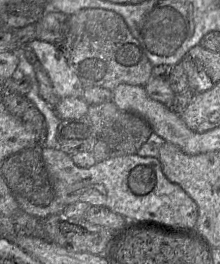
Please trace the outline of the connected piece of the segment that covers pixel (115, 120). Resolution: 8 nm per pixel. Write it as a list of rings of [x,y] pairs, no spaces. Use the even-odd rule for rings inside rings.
[[[112,102],[89,105],[86,116],[95,131],[91,153],[97,162],[108,158],[136,154],[153,133],[150,125],[139,115],[121,110]]]

